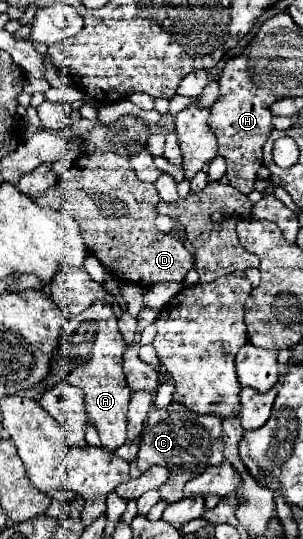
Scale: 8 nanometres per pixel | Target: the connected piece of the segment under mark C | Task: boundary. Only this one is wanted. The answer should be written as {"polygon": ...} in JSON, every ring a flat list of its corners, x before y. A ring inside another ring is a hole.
{"polygon":[[171,403,167,409,155,409,149,415,139,443,137,467,141,473,147,471,147,467,151,465,161,465,171,471,169,481,159,489,159,499,167,503,181,501,185,497,183,487,187,481,191,481,195,475,201,475,207,467,219,465,223,461,223,439,219,429,221,429,221,419,191,415,185,433,185,407,179,403],[211,435,219,435,219,437,211,437]]}

